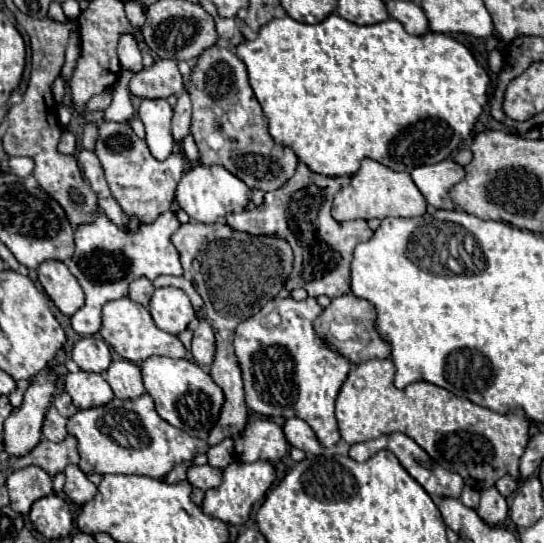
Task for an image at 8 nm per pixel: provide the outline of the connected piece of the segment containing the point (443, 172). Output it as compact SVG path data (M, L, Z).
M444 159L442 163L416 167L412 173L412 181L424 195L424 199L436 209L450 209L450 189L464 179L464 167Z

